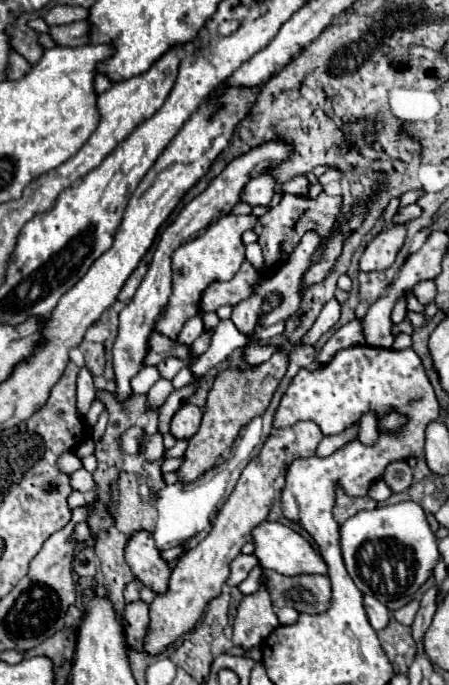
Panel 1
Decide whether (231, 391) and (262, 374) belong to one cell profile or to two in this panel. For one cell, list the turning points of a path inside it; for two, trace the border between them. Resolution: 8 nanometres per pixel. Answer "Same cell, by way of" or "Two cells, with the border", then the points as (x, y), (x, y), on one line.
Same cell, by way of (242, 376)

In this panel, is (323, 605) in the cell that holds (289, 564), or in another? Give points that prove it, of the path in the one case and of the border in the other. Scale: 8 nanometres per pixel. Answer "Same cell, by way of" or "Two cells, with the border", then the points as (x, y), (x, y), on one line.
Two cells, with the border (263, 570), (270, 569), (273, 571), (277, 571), (277, 573), (281, 573), (281, 575), (286, 576), (328, 576)

